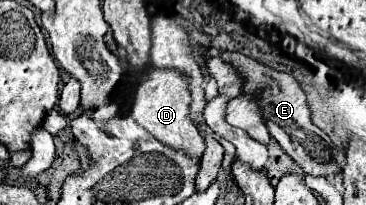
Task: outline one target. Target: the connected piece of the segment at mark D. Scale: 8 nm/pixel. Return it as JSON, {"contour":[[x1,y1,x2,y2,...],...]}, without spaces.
{"contour":[[152,68,144,82,136,88,130,116,148,132,152,132,160,142,170,144,172,148,180,148,188,152,190,156,202,156,206,150,206,142,198,126,190,118,190,88,188,88,188,76,178,70,168,68]]}

